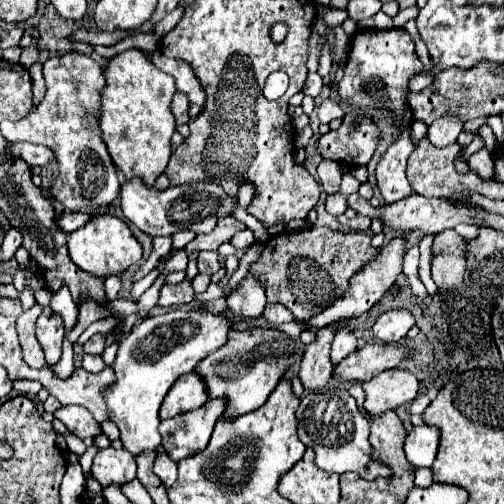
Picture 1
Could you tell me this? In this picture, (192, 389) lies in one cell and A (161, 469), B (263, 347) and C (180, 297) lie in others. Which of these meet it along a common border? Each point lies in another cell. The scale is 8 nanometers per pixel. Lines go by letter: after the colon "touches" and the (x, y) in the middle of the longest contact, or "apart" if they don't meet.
A: apart
B: touches (203, 383)
C: apart

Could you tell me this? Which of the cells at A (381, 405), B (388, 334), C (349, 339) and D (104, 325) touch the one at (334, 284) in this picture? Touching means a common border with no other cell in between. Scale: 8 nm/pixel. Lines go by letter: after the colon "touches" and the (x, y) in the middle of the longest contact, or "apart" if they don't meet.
A: apart
B: apart
C: apart
D: apart

